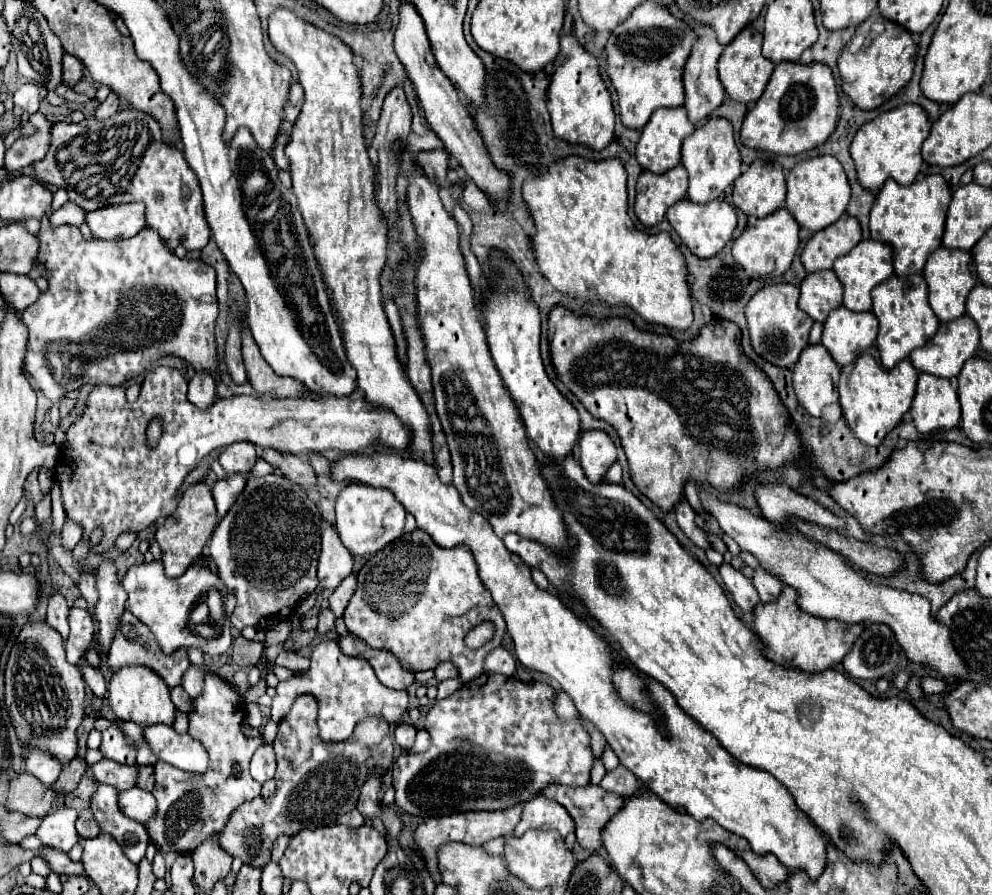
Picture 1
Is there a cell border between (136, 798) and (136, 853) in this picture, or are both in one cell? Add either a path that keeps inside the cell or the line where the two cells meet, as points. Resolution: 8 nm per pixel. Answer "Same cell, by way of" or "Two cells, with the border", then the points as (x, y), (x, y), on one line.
Two cells, with the border (119, 791), (118, 806), (120, 812), (146, 827)

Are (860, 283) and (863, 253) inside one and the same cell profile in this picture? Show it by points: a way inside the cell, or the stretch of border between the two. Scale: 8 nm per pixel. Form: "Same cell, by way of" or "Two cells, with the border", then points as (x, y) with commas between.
Same cell, by way of (864, 276)

